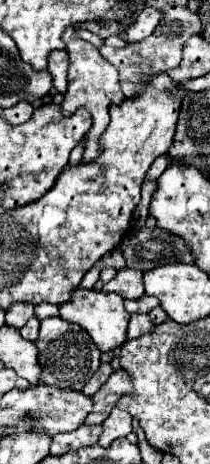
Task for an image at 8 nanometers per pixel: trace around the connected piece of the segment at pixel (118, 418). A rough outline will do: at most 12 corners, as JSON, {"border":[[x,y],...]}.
{"border":[[114,408],[98,444],[108,448],[132,432],[132,416]]}

